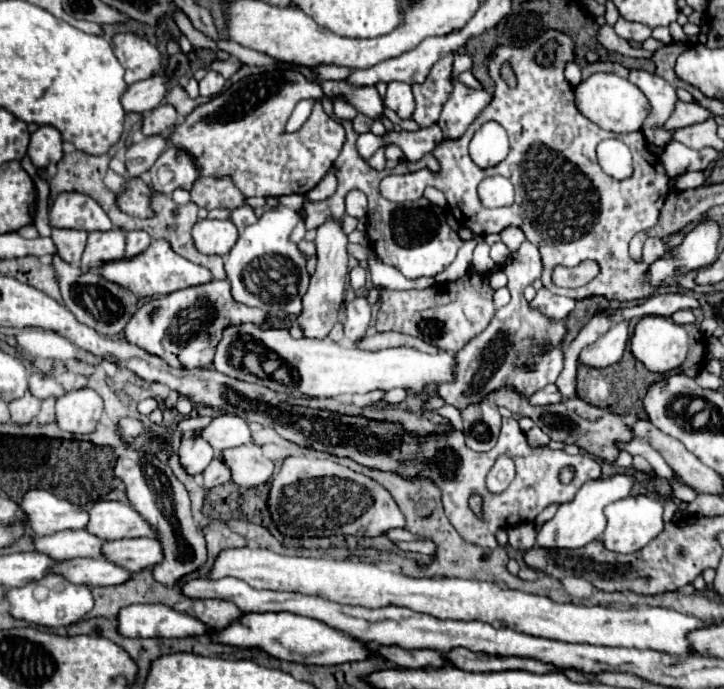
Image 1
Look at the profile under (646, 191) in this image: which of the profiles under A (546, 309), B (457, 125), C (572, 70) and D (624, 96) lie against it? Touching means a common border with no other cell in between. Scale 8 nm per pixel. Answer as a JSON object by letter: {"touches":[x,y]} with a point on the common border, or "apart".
{"A":{"touches":[559,294]},"B":{"touches":[471,123]},"C":{"touches":[564,74]},"D":{"touches":[595,122]}}

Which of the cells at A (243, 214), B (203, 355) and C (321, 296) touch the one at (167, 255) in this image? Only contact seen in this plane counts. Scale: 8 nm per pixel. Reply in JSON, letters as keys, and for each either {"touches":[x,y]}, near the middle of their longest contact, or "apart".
{"A":"apart","B":{"touches":[182,288]},"C":"apart"}

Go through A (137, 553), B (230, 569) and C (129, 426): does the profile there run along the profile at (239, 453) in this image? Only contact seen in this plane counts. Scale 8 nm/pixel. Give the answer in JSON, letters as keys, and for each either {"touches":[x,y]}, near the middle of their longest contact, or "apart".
{"A":"apart","B":"apart","C":"apart"}

